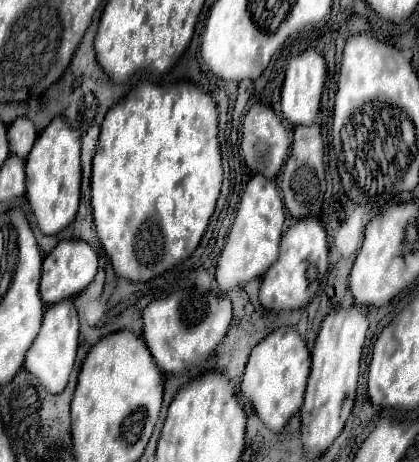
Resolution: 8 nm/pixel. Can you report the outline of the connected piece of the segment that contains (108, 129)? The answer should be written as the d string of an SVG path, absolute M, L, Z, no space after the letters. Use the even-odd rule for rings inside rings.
M195 83L137 85L121 103L111 107L101 125L97 153L93 157L91 207L95 233L119 277L149 281L197 249L221 191L223 167L217 139L217 105L209 93Z

